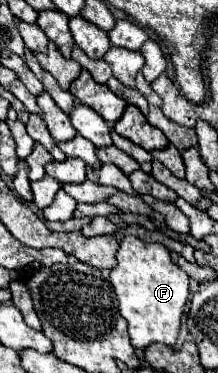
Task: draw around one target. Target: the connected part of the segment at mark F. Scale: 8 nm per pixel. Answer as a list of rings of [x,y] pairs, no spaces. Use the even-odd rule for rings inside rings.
[[[124,237],[116,259],[118,265],[110,271],[110,281],[120,303],[118,311],[128,321],[132,345],[136,349],[146,349],[150,343],[174,345],[188,301],[188,275],[172,263],[170,251],[164,245],[146,243],[138,237]]]

